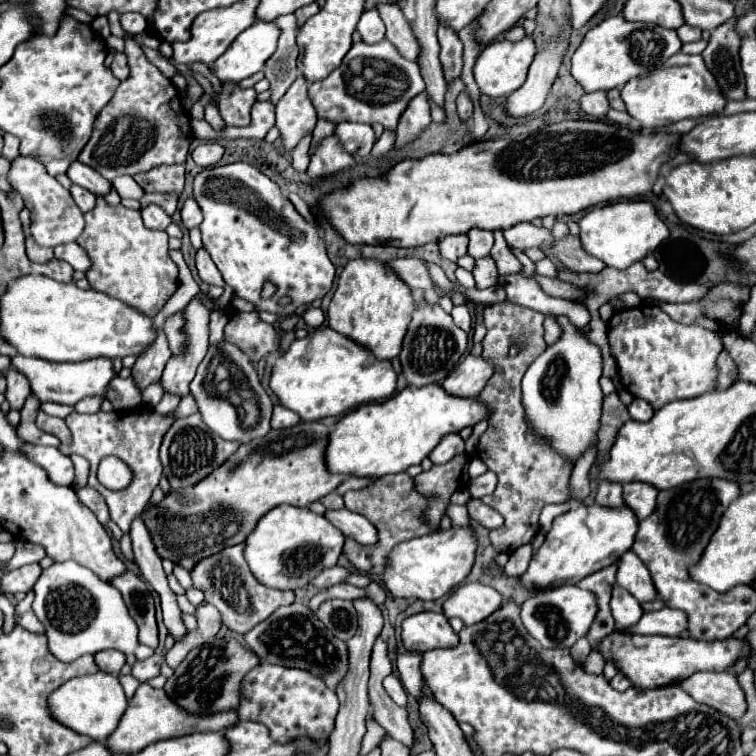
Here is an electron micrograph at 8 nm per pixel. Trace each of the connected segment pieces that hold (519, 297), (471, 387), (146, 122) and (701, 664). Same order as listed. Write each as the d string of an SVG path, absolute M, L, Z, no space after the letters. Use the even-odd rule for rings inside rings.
M512 249L512 251L522 262L522 270L518 274L500 278L500 286L506 290L508 300L528 306L532 310L538 310L544 315L568 316L572 320L572 324L576 324L578 328L586 327L590 322L590 312L582 310L586 306L580 302L570 302L570 300L552 298L552 296L544 294L544 290L540 288L540 284L534 278L534 274L536 274L534 262L524 252L520 252L518 249ZM582 314L586 314L586 318Z
M466 356L454 372L442 382L442 388L450 392L452 396L462 396L462 398L476 398L480 390L484 388L486 380L492 376L494 366L484 360L482 356Z
M132 36L126 40L126 56L132 76L120 82L112 100L102 108L86 148L78 156L82 164L94 168L110 182L116 176L134 176L160 164L184 164L192 142L190 116L182 110L174 84L146 60L142 48L132 42Z
M614 630L610 636L606 636L606 640L600 640L596 648L606 662L614 660L614 666L618 668L618 672L622 672L636 688L660 688L660 686L676 684L678 680L688 678L692 672L728 670L736 662L736 658L748 650L748 644L746 640L734 640L734 638L702 642L692 638L630 636L628 632Z

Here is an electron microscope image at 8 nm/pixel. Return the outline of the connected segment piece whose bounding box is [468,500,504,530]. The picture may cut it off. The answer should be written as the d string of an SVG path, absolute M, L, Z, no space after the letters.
M470 500L470 502L468 502L468 512L470 512L470 516L472 516L476 522L480 522L482 526L486 526L488 530L498 528L498 526L504 522L498 512L492 512L492 508L484 506L480 500Z

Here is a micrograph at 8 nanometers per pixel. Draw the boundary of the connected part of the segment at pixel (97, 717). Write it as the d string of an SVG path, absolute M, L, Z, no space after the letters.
M96 672L96 674L68 680L56 692L52 692L48 704L50 704L50 714L58 722L62 720L64 726L74 728L76 732L86 734L98 742L104 742L116 730L124 710L128 708L128 698L114 674Z

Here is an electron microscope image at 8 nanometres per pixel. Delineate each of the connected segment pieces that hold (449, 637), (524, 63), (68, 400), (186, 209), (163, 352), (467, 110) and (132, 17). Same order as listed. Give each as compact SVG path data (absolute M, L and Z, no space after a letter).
M420 612L402 622L402 642L406 650L424 654L434 648L452 648L458 644L458 636L444 614Z
M526 36L518 42L496 40L496 42L488 44L480 52L480 56L476 58L476 64L474 64L474 78L476 78L480 92L496 98L496 96L508 96L510 92L518 90L526 80L526 72L528 72L528 66L532 62L534 54L536 54L536 44L532 40L532 36Z
M14 356L12 366L22 372L30 380L32 394L44 404L44 402L56 402L56 404L68 404L74 406L86 396L100 396L106 398L108 384L116 376L112 360L86 360L77 363L56 363L38 358L24 358Z
M192 196L182 206L182 222L186 228L194 228L202 222L202 212L198 208L198 202Z
M158 330L158 336L142 356L136 358L136 364L132 368L132 378L138 384L138 388L146 388L152 382L158 382L164 370L166 360L172 356L168 344L166 344L166 334Z
M460 94L458 100L456 100L456 106L458 106L458 116L462 122L468 122L470 116L472 116L472 102L466 94Z
M134 12L122 14L122 16L120 16L120 24L122 24L122 28L124 28L128 34L132 34L132 36L136 36L136 34L144 34L146 28L148 28L146 18L140 16L140 14L134 14Z

